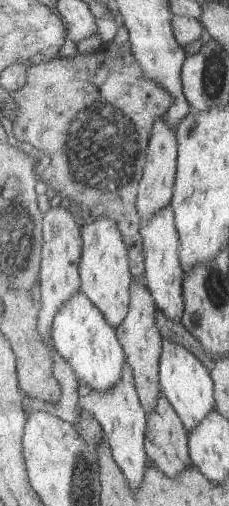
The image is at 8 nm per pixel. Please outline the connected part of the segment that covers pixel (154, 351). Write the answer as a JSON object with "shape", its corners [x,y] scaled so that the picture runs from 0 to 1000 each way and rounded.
{"shape":[[[585,557],[563,623],[550,625],[541,638],[511,648],[511,664],[528,672],[533,684],[546,686],[550,711],[576,723],[603,779],[646,822],[681,810],[690,787],[707,783],[699,737],[712,670],[699,668],[699,656],[672,640],[681,613],[694,611],[651,569]]]}

